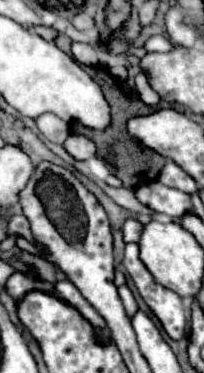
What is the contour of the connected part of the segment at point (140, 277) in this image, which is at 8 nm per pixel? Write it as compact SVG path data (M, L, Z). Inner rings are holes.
M126 244L124 252L124 266L128 274L132 276L140 296L150 306L150 310L160 320L162 328L172 340L180 340L186 334L186 312L182 306L182 298L174 294L172 290L166 290L164 286L158 286L154 282L152 274L142 266L142 260L138 258L138 244Z

